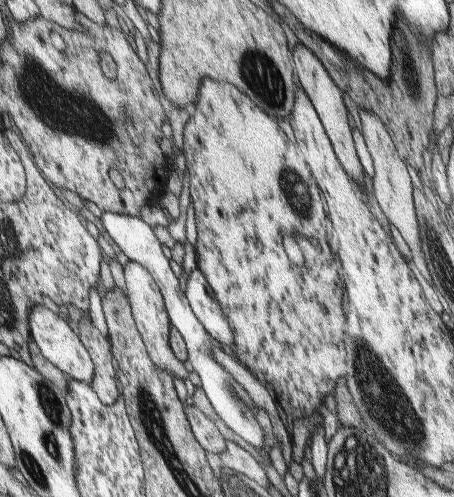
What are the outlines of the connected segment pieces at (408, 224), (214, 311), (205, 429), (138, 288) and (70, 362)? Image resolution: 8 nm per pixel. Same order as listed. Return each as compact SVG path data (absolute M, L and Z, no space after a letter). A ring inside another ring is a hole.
M361 112L359 114L359 124L361 124L361 134L365 142L365 146L370 154L373 164L373 178L371 178L371 188L373 188L373 198L377 200L381 212L385 214L385 218L391 222L391 226L401 234L409 256L411 256L411 264L419 266L423 264L423 254L419 248L419 228L417 228L417 220L415 220L415 212L413 212L413 202L411 202L411 184L409 184L409 176L407 176L407 168L405 164L397 158L397 148L393 148L393 138L387 132L384 124L371 112Z
M198 267L189 272L189 278L185 282L184 295L189 308L193 311L199 324L205 328L205 332L217 340L224 349L229 349L230 345L233 344L231 330L227 326L225 317L221 314L219 303L205 282L203 271L200 271Z
M189 403L187 407L187 419L191 425L193 436L205 451L211 454L221 454L225 450L225 439L219 433L219 429L203 412Z
M128 261L122 268L125 279L125 292L130 305L131 316L135 328L139 332L143 346L145 346L145 352L147 352L149 360L153 362L155 368L165 370L165 372L175 376L175 378L187 378L187 372L183 368L183 363L175 358L169 346L168 334L170 322L166 314L161 292L157 288L155 280L153 280L153 277L147 272L146 268L143 268L143 266L137 264L135 261Z
M37 305L29 312L29 328L31 329L31 338L45 360L48 360L57 370L63 372L68 379L75 379L91 385L94 371L93 363L89 353L85 350L84 344L69 328L67 321L63 321L59 315L55 315L43 305Z

